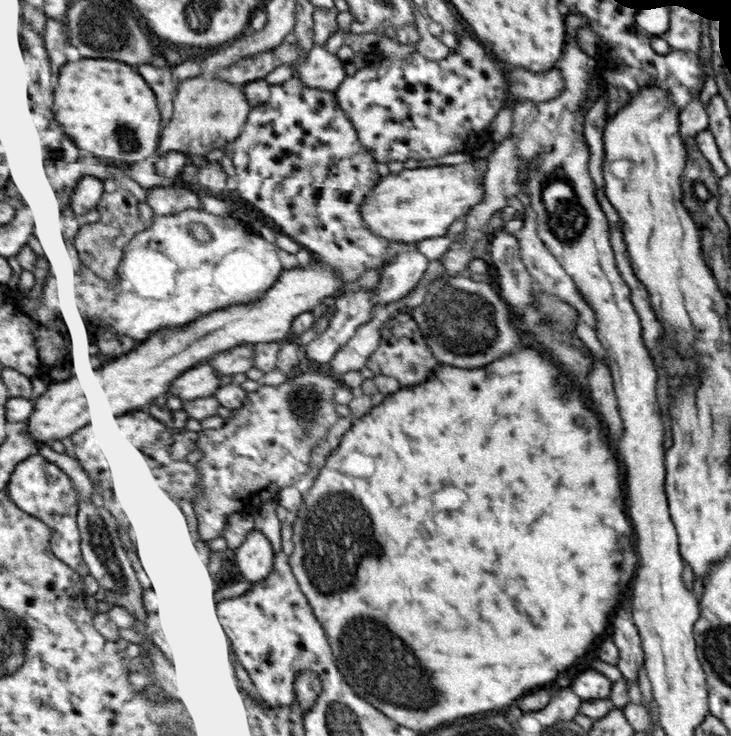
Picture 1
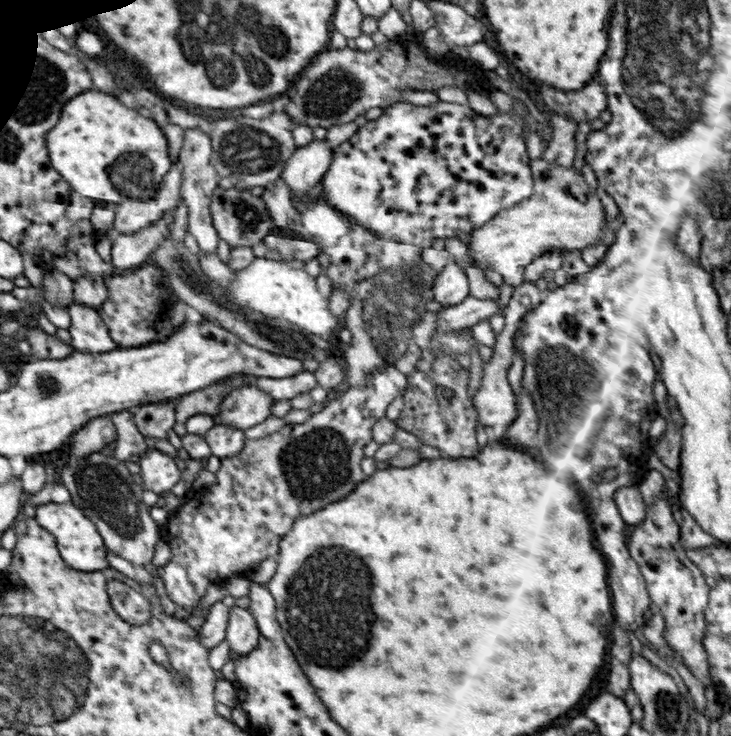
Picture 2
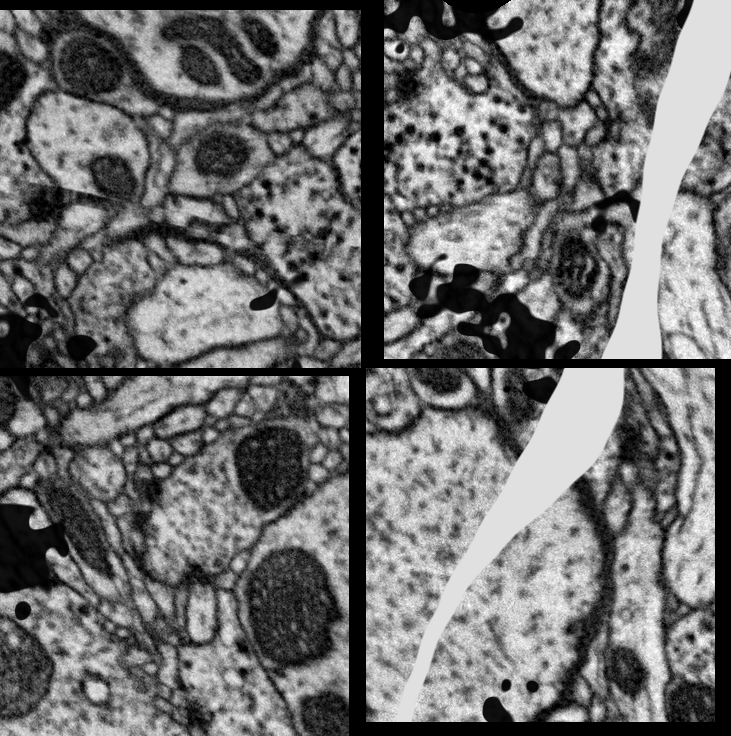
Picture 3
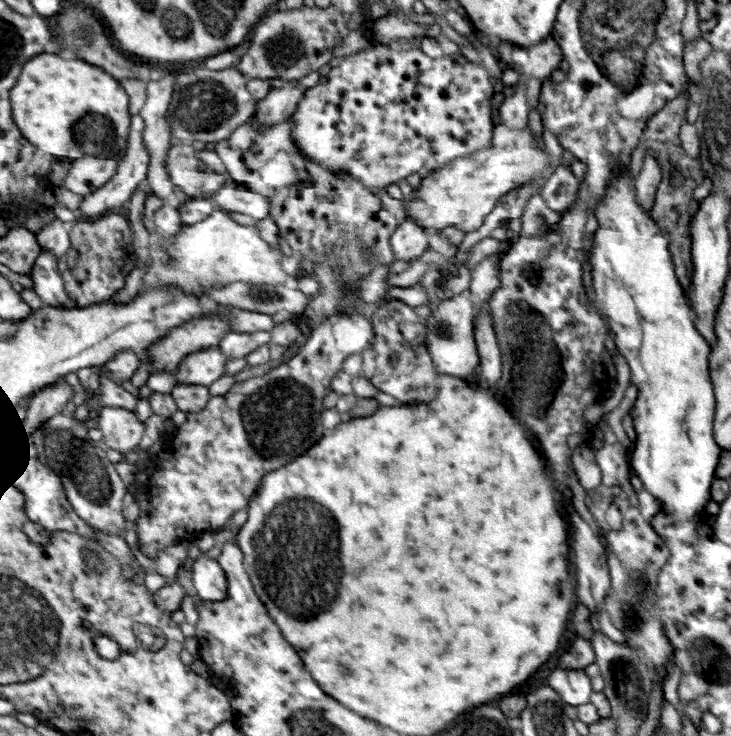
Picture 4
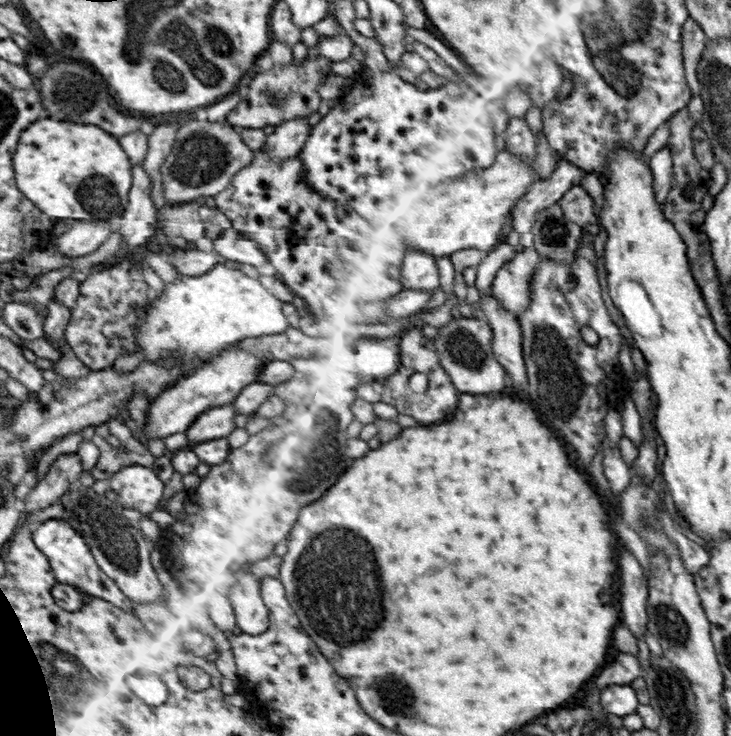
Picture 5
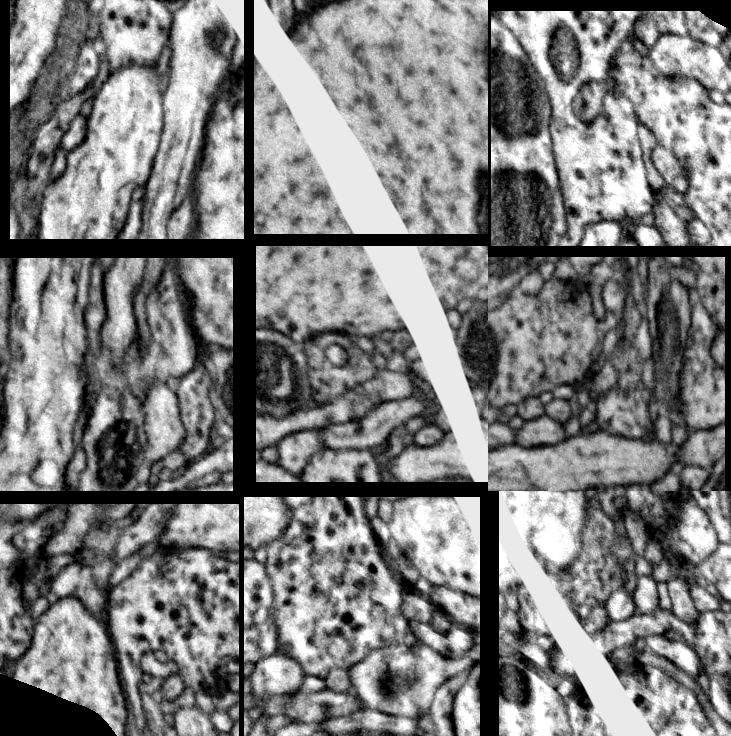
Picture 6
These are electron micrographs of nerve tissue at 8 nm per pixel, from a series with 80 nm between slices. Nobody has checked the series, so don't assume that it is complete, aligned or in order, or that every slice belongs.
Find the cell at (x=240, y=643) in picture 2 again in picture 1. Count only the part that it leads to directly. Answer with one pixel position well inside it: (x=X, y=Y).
(x=255, y=558)

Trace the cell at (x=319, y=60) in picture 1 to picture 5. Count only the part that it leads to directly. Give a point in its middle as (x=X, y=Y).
(x=284, y=143)

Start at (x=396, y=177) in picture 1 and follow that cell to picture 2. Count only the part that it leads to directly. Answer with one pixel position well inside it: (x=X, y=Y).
(x=564, y=215)

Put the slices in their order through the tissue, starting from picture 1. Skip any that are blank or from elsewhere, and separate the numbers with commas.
1, 6, 3, 5, 4, 2

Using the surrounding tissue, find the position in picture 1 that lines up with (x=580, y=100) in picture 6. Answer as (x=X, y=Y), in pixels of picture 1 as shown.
(x=313, y=689)

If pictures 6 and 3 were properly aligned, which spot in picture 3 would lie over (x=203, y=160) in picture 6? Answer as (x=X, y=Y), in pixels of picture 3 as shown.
(x=610, y=560)

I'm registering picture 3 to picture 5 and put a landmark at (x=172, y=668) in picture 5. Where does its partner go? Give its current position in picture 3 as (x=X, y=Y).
(x=119, y=672)

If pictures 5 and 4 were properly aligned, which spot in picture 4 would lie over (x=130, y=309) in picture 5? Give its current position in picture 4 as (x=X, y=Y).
(x=123, y=252)

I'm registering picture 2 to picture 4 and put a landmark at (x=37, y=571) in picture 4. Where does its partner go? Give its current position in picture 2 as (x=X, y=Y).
(x=72, y=614)

